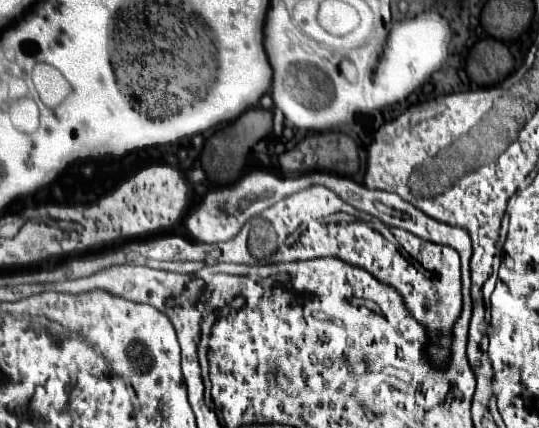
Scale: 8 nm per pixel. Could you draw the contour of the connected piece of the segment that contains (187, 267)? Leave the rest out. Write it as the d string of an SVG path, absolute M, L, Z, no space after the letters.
M175 261L175 263L155 263L155 269L175 271L175 273L195 273L205 267L205 261Z

